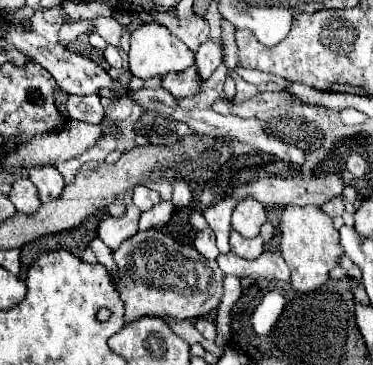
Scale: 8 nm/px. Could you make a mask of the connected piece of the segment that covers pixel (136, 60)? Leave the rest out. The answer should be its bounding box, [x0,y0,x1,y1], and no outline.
[130,24,194,78]

